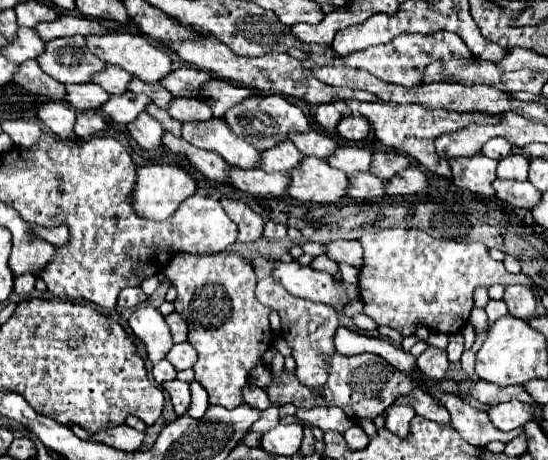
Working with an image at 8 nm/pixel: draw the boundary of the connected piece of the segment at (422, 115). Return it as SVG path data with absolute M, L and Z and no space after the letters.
M346 100L346 106L354 112L364 116L370 124L374 124L374 134L376 138L394 150L400 150L404 154L410 154L414 160L418 160L424 168L432 170L434 174L440 174L444 178L450 178L450 166L448 160L440 158L434 150L434 140L436 136L444 132L454 132L464 128L464 124L480 122L484 124L484 116L480 114L458 114L458 112L448 112L444 108L426 108L422 104L386 104L386 102L360 102L360 100Z

